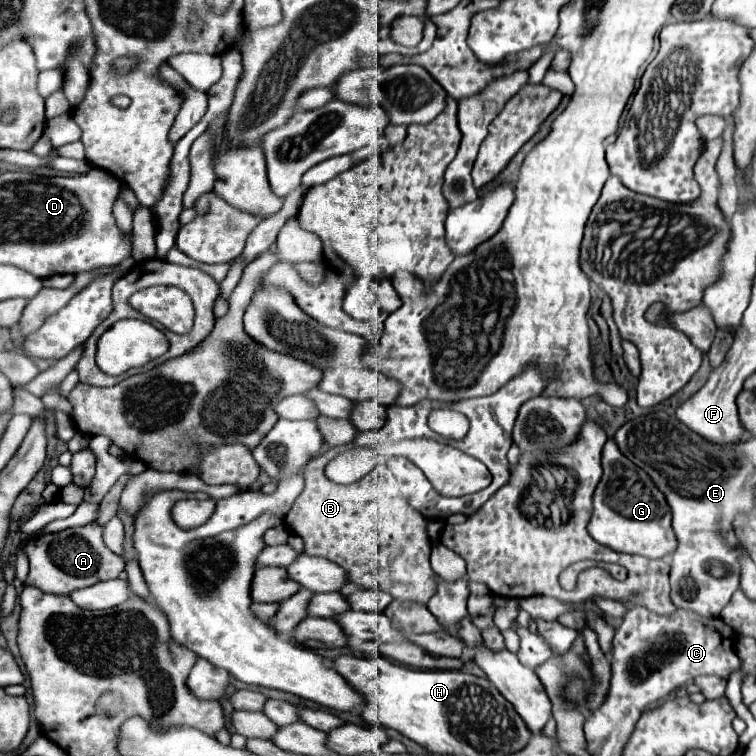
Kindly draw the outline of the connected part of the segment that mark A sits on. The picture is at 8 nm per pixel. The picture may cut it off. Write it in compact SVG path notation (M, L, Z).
M97 522L77 528L67 528L57 534L39 536L25 544L25 552L31 564L25 584L59 596L69 596L79 588L87 588L91 584L117 578L125 568L123 558L105 546L103 528Z

